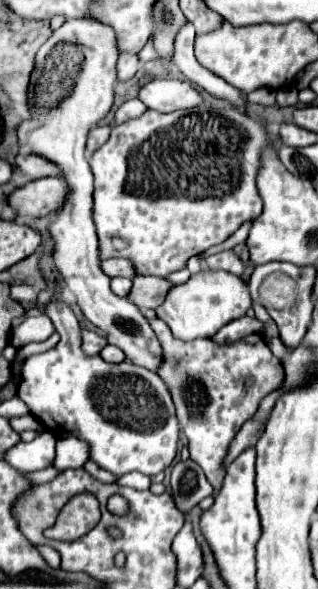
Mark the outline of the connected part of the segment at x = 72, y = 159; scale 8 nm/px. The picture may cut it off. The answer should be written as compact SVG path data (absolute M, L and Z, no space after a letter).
M92 16L66 20L36 54L36 70L32 74L30 90L32 118L22 122L26 126L20 124L18 140L24 150L56 162L60 166L60 176L68 180L72 190L66 206L62 206L58 218L50 224L50 234L54 238L56 268L66 286L76 294L80 310L94 326L106 332L108 344L118 346L128 362L158 372L164 362L160 342L140 308L126 298L118 298L110 290L110 278L100 268L98 236L92 220L94 178L84 158L86 134L112 108L114 84L118 80L116 60L116 34L108 24L102 24Z

